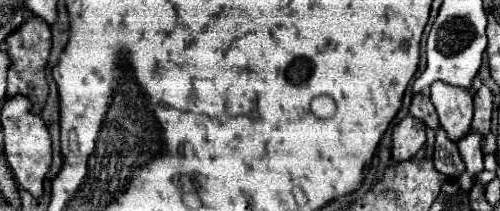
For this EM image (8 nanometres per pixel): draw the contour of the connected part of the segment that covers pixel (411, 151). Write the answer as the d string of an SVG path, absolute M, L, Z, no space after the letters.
M408 115L400 125L396 125L392 135L392 159L406 161L412 159L426 143L426 123Z

